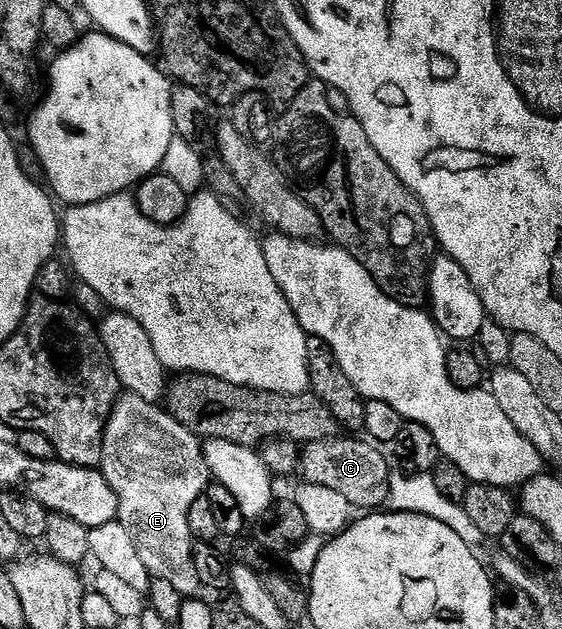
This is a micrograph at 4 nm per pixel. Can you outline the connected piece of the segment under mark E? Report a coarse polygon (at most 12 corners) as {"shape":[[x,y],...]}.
{"shape":[[119,395],[100,471],[151,577],[204,588],[188,510],[203,441]]}

